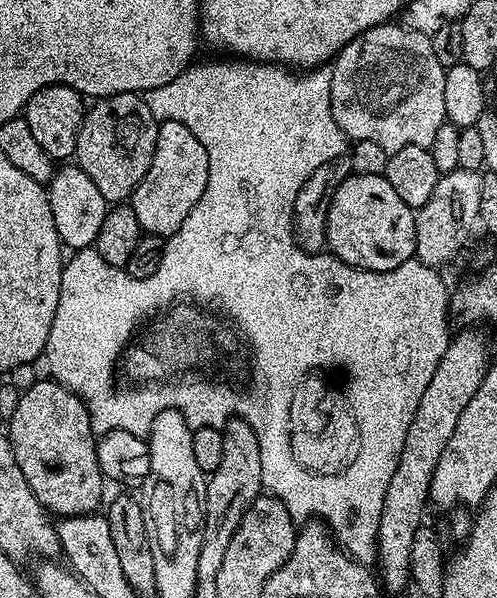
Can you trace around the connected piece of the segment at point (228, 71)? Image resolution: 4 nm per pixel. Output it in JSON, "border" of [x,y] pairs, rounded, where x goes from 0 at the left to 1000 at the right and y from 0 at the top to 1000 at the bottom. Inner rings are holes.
{"border":[[[501,97],[455,99],[463,100],[423,100],[416,104],[416,107],[404,107],[404,104],[392,105],[388,110],[372,114],[370,119],[362,124],[354,124],[354,130],[346,130],[346,137],[334,139],[332,144],[314,144],[314,151],[298,151],[290,157],[290,166],[294,169],[294,176],[298,177],[298,184],[306,184],[306,191],[310,192],[312,201],[320,204],[328,201],[362,204],[368,211],[378,211],[378,217],[386,217],[386,224],[394,224],[394,231],[402,231],[402,244],[410,244],[410,251],[419,251],[419,311],[410,311],[410,324],[402,331],[402,338],[394,338],[394,344],[386,344],[386,358],[378,358],[378,365],[370,365],[370,371],[362,378],[362,385],[354,385],[348,391],[344,391],[344,395],[332,396],[326,411],[326,431],[322,435],[322,445],[314,445],[314,458],[306,458],[298,465],[266,465],[258,457],[254,457],[252,446],[235,448],[233,445],[219,443],[217,438],[209,438],[209,433],[203,431],[201,425],[195,423],[195,418],[189,411],[151,420],[147,426],[143,426],[149,430],[145,430],[143,435],[139,430],[139,433],[131,436],[129,446],[125,450],[125,470],[121,472],[121,505],[113,512],[113,532],[105,532],[105,552],[97,559],[97,572],[93,574],[89,604],[93,602],[95,612],[101,614],[99,627],[107,632],[107,635],[111,635],[111,639],[117,642],[127,642],[139,652],[139,656],[151,656],[161,664],[161,667],[171,672],[173,684],[181,687],[181,711],[185,712],[191,731],[217,726],[225,719],[258,719],[258,726],[274,726],[276,729],[294,732],[300,731],[306,706],[338,679],[338,657],[336,651],[326,645],[262,645],[270,649],[229,649],[229,607],[233,607],[235,602],[239,607],[239,604],[247,600],[249,590],[258,577],[264,574],[266,564],[272,560],[270,547],[274,547],[276,542],[284,538],[284,535],[298,533],[300,528],[308,525],[308,522],[322,520],[326,513],[332,517],[336,512],[348,510],[352,503],[356,503],[350,502],[356,498],[356,495],[384,495],[384,503],[396,505],[398,508],[425,508],[427,512],[435,512],[445,518],[451,518],[453,525],[459,525],[461,530],[465,530],[473,538],[473,545],[491,564],[501,587],[505,590],[511,587],[511,590],[507,590],[507,600],[517,610],[517,644],[523,649],[523,652],[507,652],[507,662],[475,664],[475,679],[479,679],[481,689],[477,689],[477,694],[485,697],[493,707],[505,712],[525,706],[525,702],[543,702],[543,696],[547,696],[547,659],[549,662],[567,662],[567,659],[575,659],[575,662],[588,662],[588,669],[592,669],[592,662],[596,662],[596,659],[604,659],[604,649],[612,652],[612,682],[584,682],[584,692],[588,692],[588,699],[584,699],[584,709],[579,709],[579,716],[584,716],[584,719],[579,719],[579,726],[588,726],[588,729],[584,729],[584,732],[588,732],[588,749],[584,749],[584,759],[588,759],[592,773],[600,773],[600,793],[581,796],[575,789],[575,781],[571,781],[569,776],[559,776],[553,769],[533,769],[533,773],[527,776],[529,818],[533,818],[541,828],[555,831],[557,836],[565,839],[579,855],[584,855],[584,860],[592,865],[594,871],[616,873],[622,871],[626,865],[646,865],[658,885],[662,885],[662,888],[668,891],[670,901],[676,905],[680,915],[686,916],[688,921],[696,925],[696,928],[710,933],[716,941],[744,946],[755,941],[757,931],[761,928],[761,888],[765,886],[765,860],[773,853],[773,829],[781,826],[781,809],[789,806],[789,793],[797,793],[797,779],[801,778],[805,759],[813,753],[813,732],[821,726],[821,712],[829,712],[829,699],[837,699],[837,679],[845,679],[845,666],[849,661],[853,661],[853,651],[861,647],[861,639],[869,639],[869,625],[877,625],[877,619],[885,612],[885,599],[893,599],[893,585],[901,585],[901,579],[905,577],[905,570],[909,567],[909,554],[905,555],[907,530],[901,527],[901,480],[897,482],[895,472],[889,470],[887,460],[891,457],[883,453],[883,450],[861,445],[837,431],[823,435],[821,438],[813,438],[805,445],[797,445],[797,452],[781,452],[779,455],[742,455],[730,448],[710,448],[706,441],[694,441],[690,435],[680,433],[680,430],[670,425],[626,425],[610,418],[610,415],[600,408],[600,400],[592,396],[592,339],[596,338],[596,328],[604,324],[604,318],[612,318],[612,304],[620,304],[620,298],[628,298],[628,291],[636,291],[636,284],[644,284],[644,278],[652,278],[652,271],[668,271],[668,264],[690,259],[690,256],[694,256],[700,247],[700,229],[694,227],[684,217],[684,211],[676,211],[676,197],[668,197],[668,184],[664,182],[664,145],[668,144],[664,114],[648,110],[638,117],[616,117],[606,124],[594,124],[581,112],[569,110],[557,104],[521,104]],[[640,806],[658,806],[656,824],[652,824],[650,829],[646,813],[636,809]]]}

